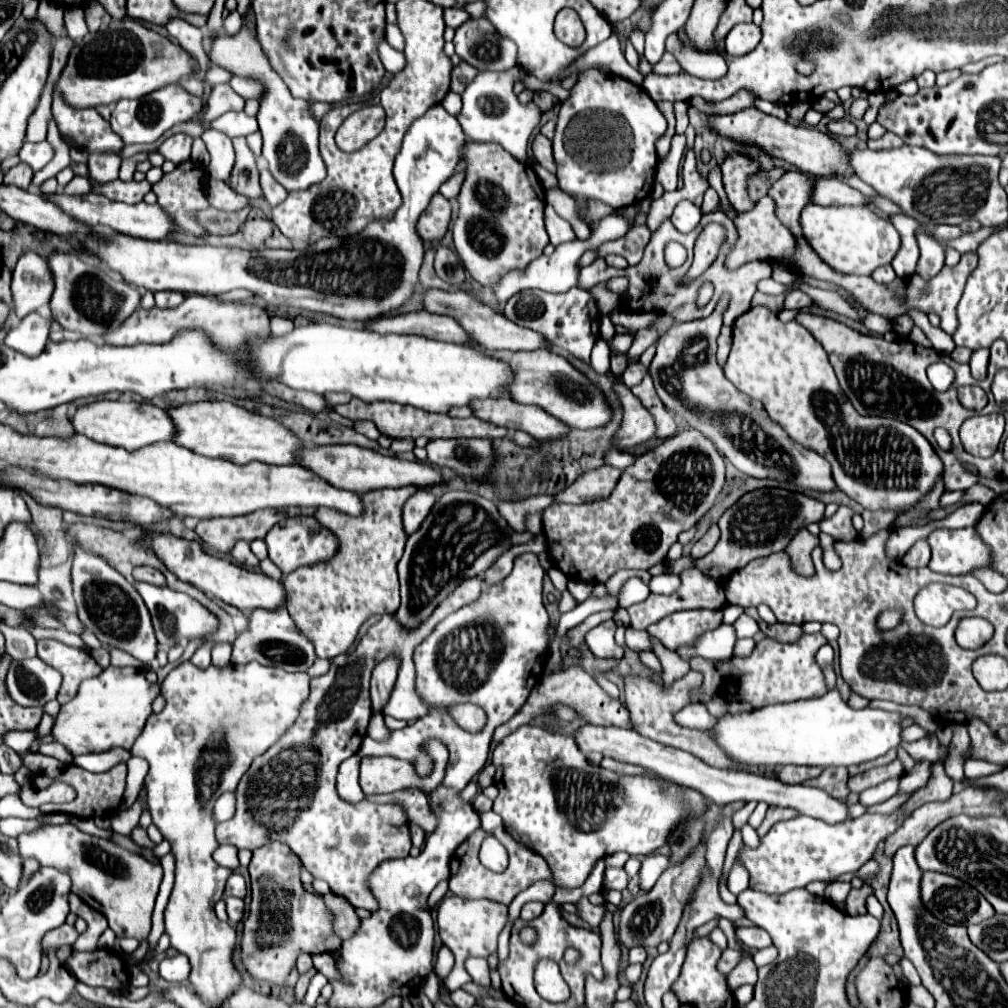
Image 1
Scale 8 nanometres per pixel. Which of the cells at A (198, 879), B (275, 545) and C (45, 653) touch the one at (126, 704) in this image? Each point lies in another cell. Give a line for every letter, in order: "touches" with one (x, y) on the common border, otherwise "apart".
A: touches (140, 732)
B: apart
C: touches (81, 683)

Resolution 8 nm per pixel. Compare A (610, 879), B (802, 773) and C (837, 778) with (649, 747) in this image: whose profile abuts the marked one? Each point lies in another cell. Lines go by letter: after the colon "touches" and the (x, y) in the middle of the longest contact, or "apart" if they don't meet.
A: apart
B: touches (790, 783)
C: touches (823, 790)

